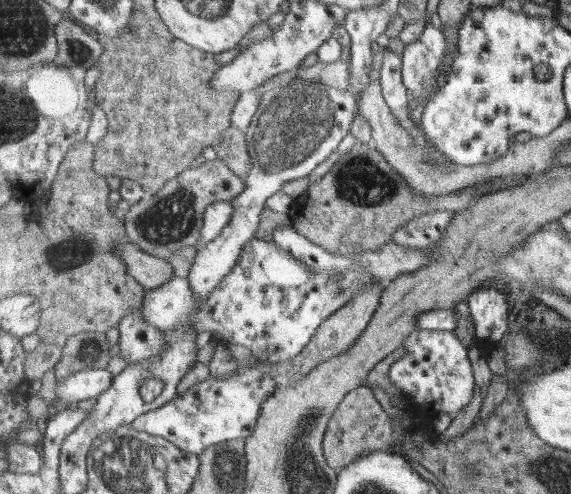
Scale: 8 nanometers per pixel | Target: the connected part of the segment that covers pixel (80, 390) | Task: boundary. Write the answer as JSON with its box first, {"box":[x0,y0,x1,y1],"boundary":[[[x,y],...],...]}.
{"box":[56,369,115,406],"boundary":[[[106,369],[77,371],[56,383],[56,394],[61,406],[70,402],[83,402],[95,398],[111,388],[115,376]]]}

